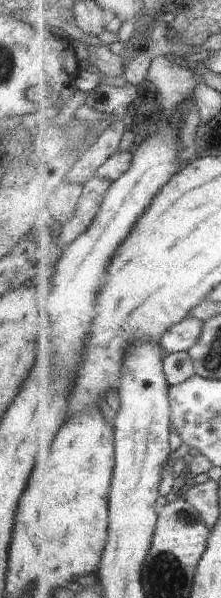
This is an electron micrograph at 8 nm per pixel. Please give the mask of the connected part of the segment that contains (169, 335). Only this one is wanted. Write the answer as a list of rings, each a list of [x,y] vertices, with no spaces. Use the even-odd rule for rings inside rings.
[[[190,316],[180,323],[174,324],[161,339],[160,345],[168,353],[189,351],[201,340],[205,328],[205,320]]]

